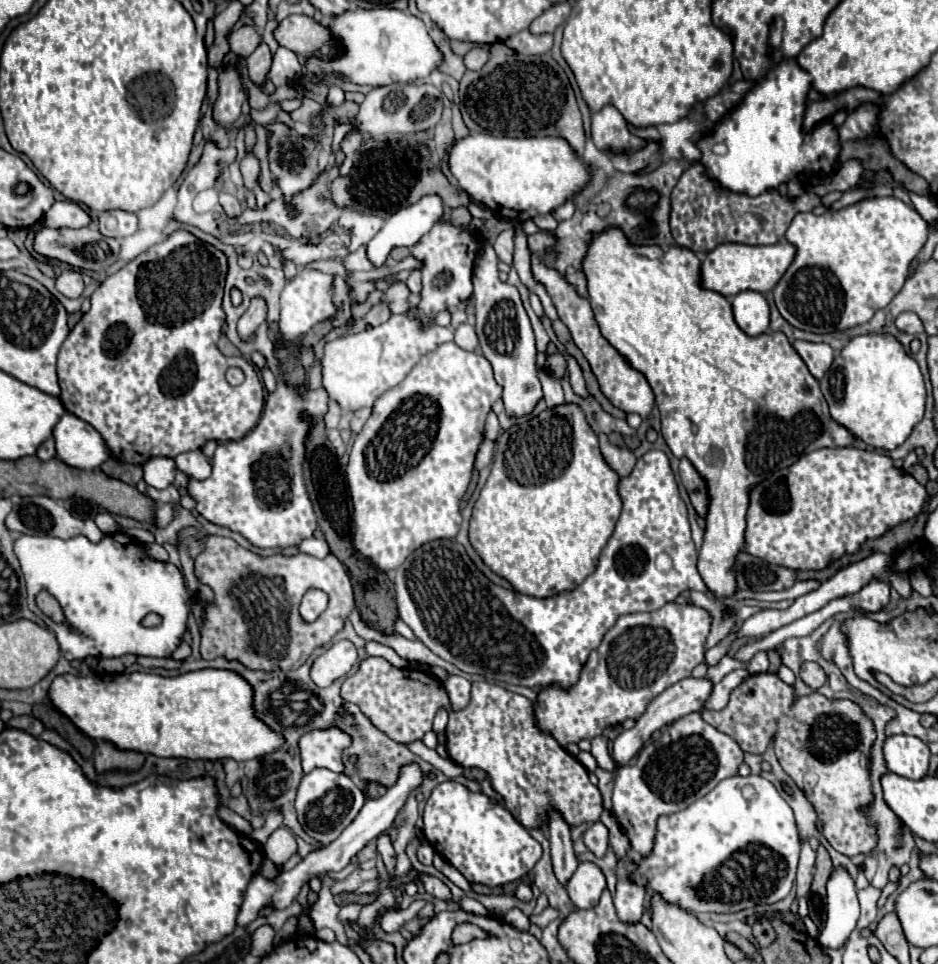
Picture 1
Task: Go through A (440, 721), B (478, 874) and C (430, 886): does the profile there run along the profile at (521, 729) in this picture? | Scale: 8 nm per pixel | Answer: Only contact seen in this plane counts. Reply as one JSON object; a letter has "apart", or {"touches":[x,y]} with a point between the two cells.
{"A":{"touches":[446,726]},"B":{"touches":[514,817]},"C":"apart"}

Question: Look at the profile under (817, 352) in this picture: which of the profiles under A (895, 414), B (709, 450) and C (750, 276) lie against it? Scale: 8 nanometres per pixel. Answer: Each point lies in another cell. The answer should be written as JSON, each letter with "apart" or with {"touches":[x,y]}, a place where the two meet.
{"A":{"touches":[829,367]},"B":{"touches":[803,362]},"C":"apart"}

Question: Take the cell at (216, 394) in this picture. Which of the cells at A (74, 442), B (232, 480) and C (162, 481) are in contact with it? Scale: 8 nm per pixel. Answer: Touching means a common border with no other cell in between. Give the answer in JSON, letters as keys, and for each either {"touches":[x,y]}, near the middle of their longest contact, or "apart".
{"A":{"touches":[92,427]},"B":{"touches":[250,429]},"C":{"touches":[158,456]}}

